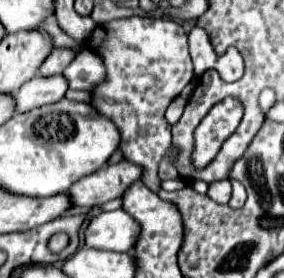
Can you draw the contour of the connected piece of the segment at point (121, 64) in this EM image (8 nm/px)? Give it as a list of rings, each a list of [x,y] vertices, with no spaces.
[[[127,17],[97,25],[89,41],[107,67],[107,79],[93,89],[93,105],[101,115],[111,119],[121,131],[121,145],[109,159],[118,163],[123,157],[143,167],[141,181],[159,191],[157,167],[171,147],[171,129],[165,121],[165,109],[179,97],[183,87],[193,79],[193,63],[187,49],[187,33],[169,17]]]

